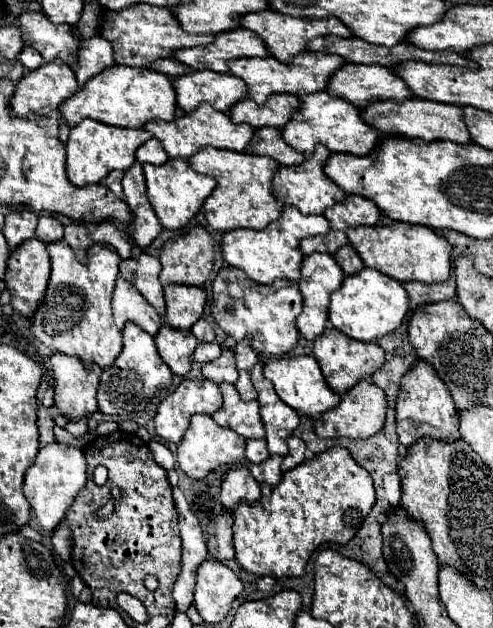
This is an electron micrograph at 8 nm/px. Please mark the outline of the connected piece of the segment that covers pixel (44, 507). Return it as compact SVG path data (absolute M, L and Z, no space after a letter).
M51 442L49 446L39 446L35 462L25 472L23 492L43 532L51 534L55 530L55 526L65 518L65 512L73 504L77 492L85 486L85 482L87 482L87 464L81 448L69 446L65 442Z

